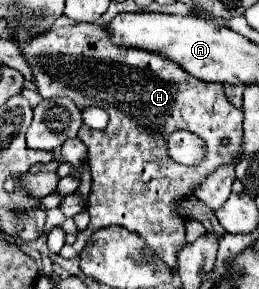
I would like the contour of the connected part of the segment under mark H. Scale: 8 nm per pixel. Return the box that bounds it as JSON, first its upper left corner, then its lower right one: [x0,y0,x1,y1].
[16,24,242,270]

